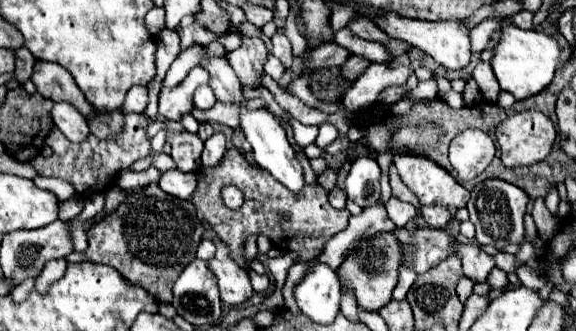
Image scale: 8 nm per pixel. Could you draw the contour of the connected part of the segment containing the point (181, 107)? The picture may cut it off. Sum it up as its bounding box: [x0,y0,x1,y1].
[158,67,209,121]

